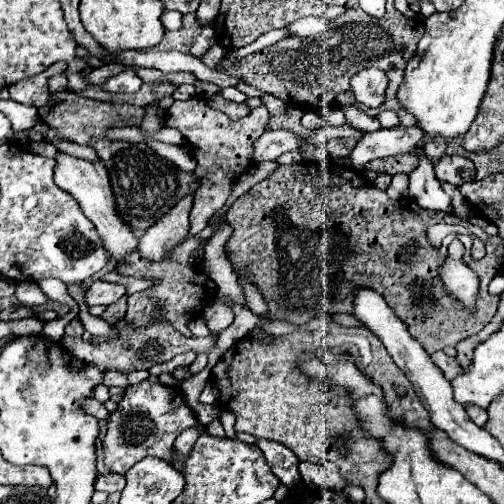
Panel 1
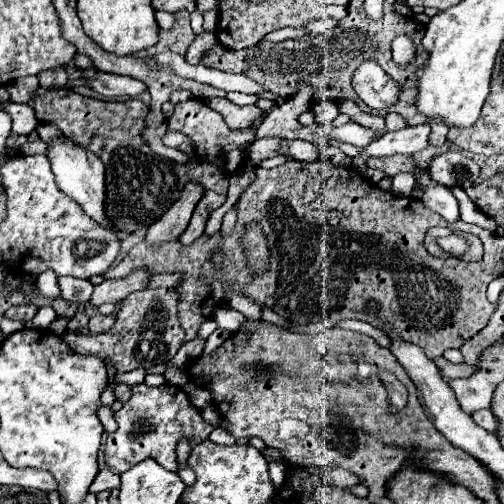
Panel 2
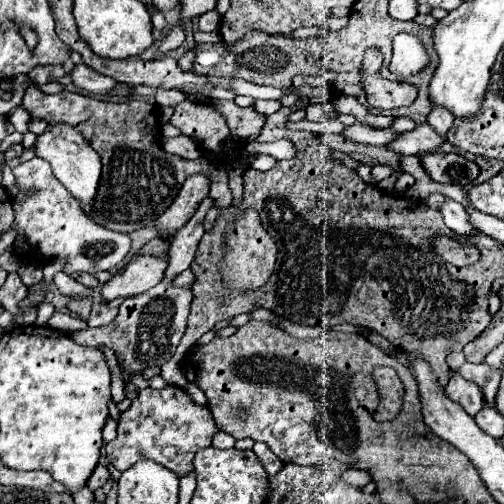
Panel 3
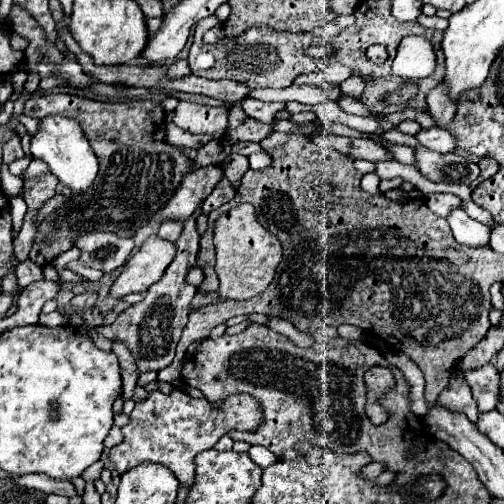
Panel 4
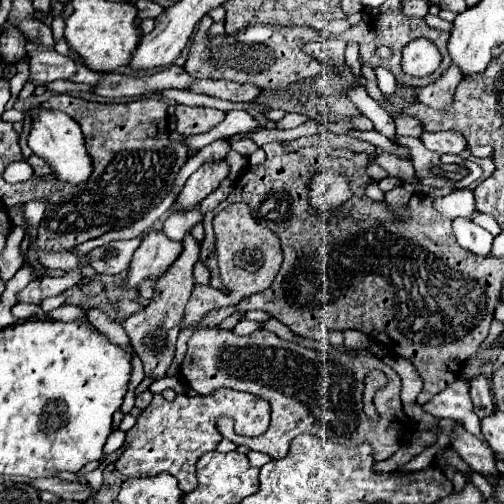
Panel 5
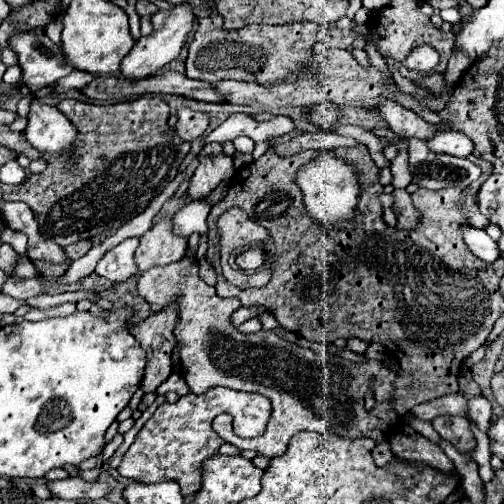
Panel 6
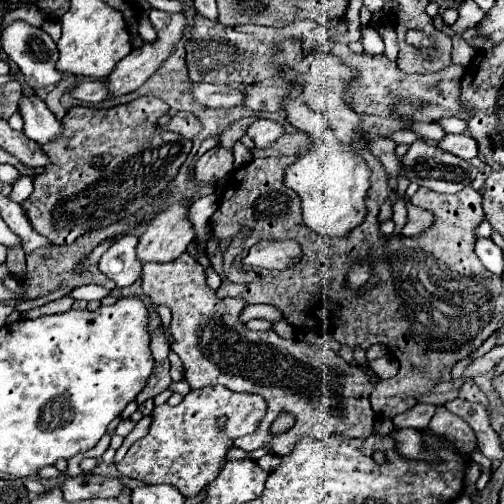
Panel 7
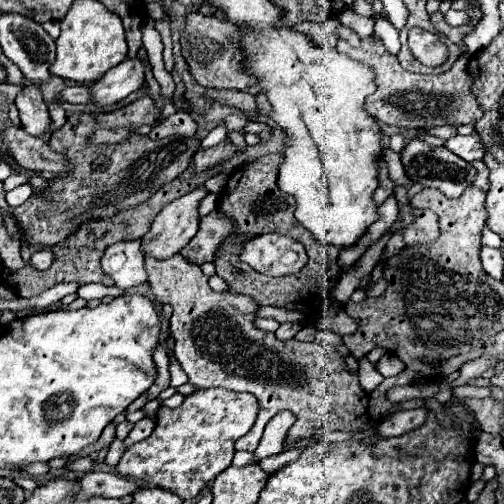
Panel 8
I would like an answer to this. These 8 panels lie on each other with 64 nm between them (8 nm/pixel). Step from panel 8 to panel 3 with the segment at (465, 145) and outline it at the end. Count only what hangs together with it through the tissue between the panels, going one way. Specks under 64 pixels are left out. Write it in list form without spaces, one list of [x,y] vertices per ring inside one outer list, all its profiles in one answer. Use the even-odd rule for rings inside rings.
[[[424,122],[416,130],[400,134],[398,140],[388,144],[386,148],[394,150],[398,154],[424,154],[424,152],[434,152],[444,142],[446,142],[446,138],[436,134],[436,130]]]

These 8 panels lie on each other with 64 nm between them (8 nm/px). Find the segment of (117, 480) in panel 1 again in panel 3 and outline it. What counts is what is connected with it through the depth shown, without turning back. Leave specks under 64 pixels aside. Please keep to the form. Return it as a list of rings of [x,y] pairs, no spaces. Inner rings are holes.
[[[98,464],[94,470],[92,470],[92,474],[90,474],[90,478],[86,480],[86,486],[94,492],[96,488],[100,488],[100,486],[104,486],[104,482],[106,482],[106,478],[108,478],[110,474],[108,474],[108,470],[106,470],[106,466],[102,466],[102,464]]]

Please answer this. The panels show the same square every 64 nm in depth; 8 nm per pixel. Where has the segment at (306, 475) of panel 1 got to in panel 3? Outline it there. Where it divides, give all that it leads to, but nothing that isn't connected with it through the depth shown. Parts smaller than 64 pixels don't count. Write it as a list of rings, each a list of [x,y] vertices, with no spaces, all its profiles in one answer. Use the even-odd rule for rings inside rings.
[[[356,468],[348,470],[348,474],[342,474],[342,476],[344,476],[344,482],[348,482],[350,486],[366,486],[372,480],[368,470],[356,470]]]

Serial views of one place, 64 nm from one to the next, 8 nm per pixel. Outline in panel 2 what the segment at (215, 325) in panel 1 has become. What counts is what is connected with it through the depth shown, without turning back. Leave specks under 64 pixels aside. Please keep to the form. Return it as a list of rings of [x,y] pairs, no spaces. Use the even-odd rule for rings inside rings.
[[[216,308],[214,310],[214,320],[218,322],[220,328],[234,332],[246,318],[238,310],[232,310],[232,308]]]

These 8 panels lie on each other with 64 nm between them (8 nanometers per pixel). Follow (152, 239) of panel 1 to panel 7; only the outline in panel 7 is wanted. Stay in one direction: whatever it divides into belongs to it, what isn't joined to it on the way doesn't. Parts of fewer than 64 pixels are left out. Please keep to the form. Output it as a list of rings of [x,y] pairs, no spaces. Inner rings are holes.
[[[216,146],[198,158],[194,176],[198,182],[210,186],[216,182],[214,178],[224,178],[234,170],[232,162],[234,162],[232,150],[224,148],[224,146]]]

